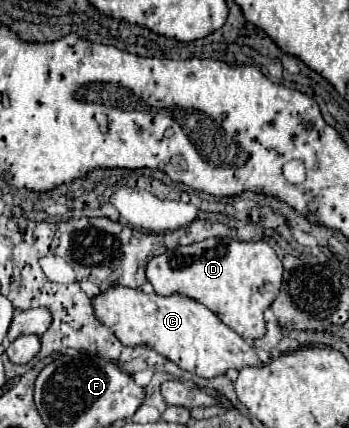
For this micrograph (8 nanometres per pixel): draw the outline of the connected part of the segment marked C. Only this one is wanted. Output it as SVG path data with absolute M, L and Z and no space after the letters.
M113 285L93 299L93 307L97 319L111 327L123 345L147 345L181 369L199 377L211 379L225 375L229 369L263 367L263 361L255 355L253 347L195 299L183 295L149 295L141 289Z

